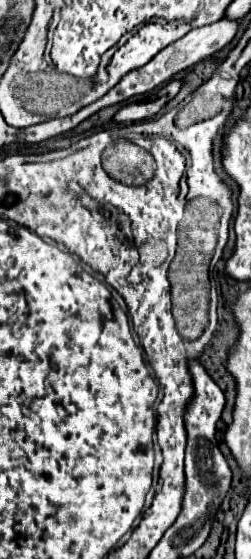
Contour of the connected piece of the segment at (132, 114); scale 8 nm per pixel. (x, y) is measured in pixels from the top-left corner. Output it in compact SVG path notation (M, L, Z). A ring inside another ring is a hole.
M173 80L173 82L169 82L167 86L159 88L153 98L149 98L149 100L145 100L145 102L133 102L133 104L123 106L123 108L115 114L113 120L115 120L115 122L123 122L123 124L147 120L147 118L155 116L171 98L175 98L181 86L183 86L181 80Z

